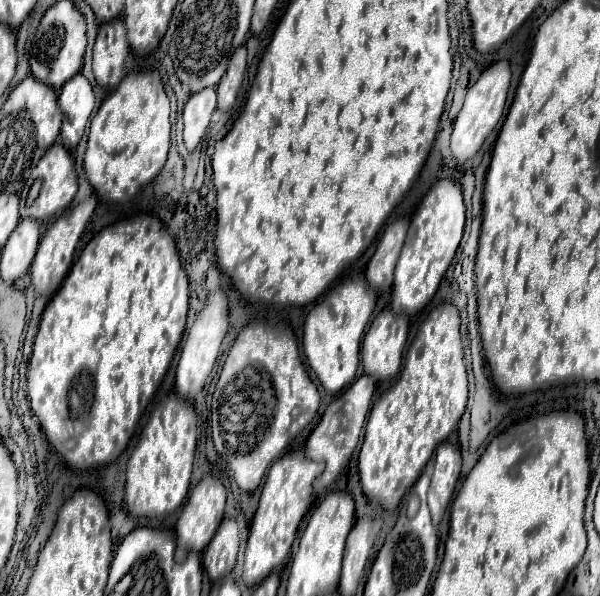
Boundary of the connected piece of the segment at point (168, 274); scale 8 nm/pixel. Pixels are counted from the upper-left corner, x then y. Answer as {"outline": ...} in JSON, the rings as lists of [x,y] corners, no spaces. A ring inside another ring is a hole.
{"outline":[[[138,215],[118,221],[105,227],[87,243],[63,281],[63,287],[55,293],[43,313],[33,355],[27,365],[27,393],[31,409],[41,421],[48,442],[68,465],[75,469],[101,467],[113,463],[125,451],[142,413],[169,369],[175,349],[179,347],[187,323],[187,311],[189,281],[181,267],[175,241],[157,217]]]}

